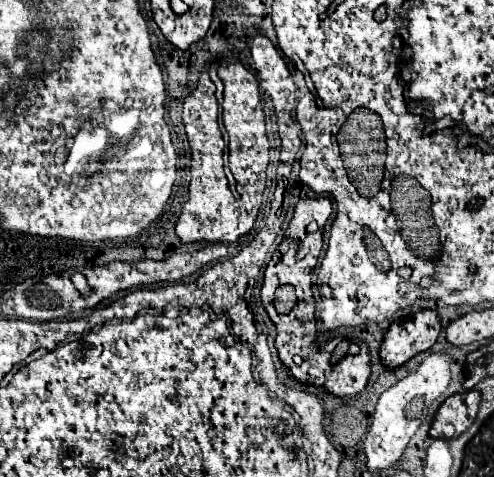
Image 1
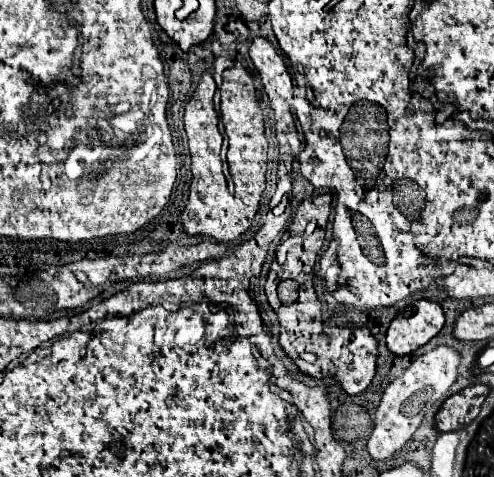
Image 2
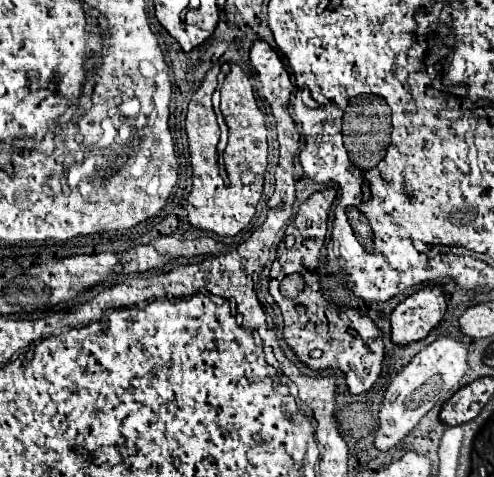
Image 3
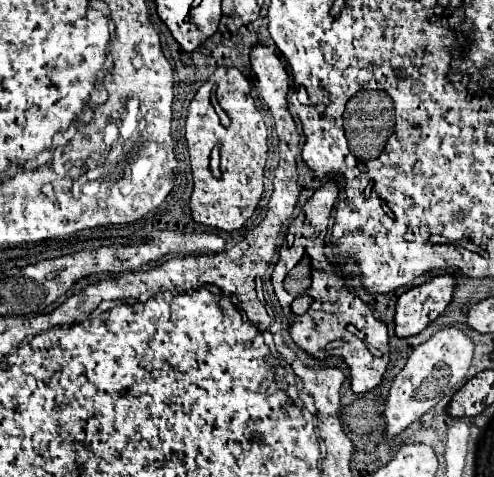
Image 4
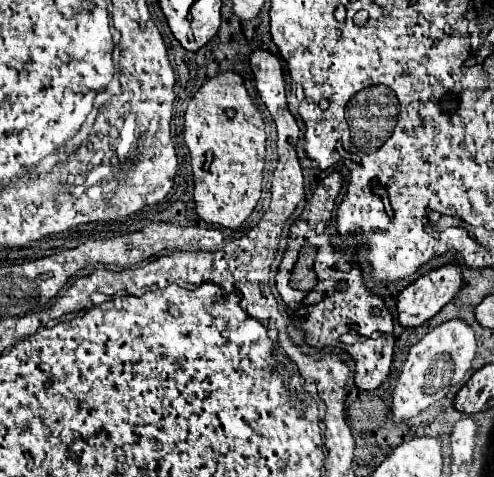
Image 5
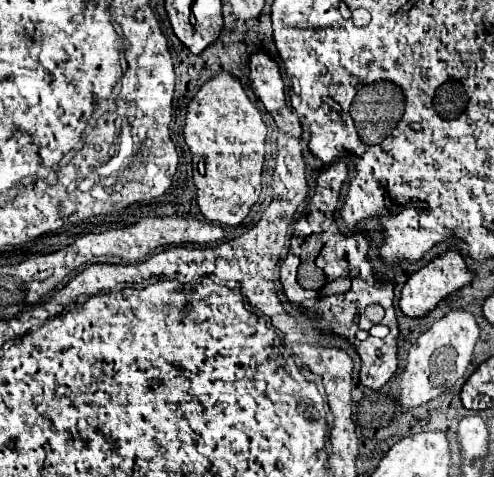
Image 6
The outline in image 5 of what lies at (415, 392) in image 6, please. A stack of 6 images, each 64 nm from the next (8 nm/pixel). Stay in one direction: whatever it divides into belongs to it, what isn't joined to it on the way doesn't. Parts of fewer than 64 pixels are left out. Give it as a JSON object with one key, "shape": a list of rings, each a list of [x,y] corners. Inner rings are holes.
{"shape":[[[448,320],[440,326],[436,326],[430,334],[426,334],[420,342],[416,342],[410,352],[408,360],[402,366],[402,372],[398,376],[398,382],[392,392],[392,422],[400,424],[410,420],[412,416],[420,414],[440,398],[444,398],[450,390],[450,386],[460,384],[470,370],[472,358],[476,352],[476,338],[468,324],[462,320]]]}

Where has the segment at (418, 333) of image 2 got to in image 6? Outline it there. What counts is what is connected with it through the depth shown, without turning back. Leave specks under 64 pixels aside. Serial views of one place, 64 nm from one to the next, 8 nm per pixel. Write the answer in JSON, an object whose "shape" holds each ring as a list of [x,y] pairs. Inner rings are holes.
{"shape":[[[450,250],[440,258],[434,258],[430,264],[426,264],[424,268],[420,268],[416,274],[412,274],[406,282],[406,286],[402,288],[402,296],[400,296],[400,310],[404,316],[408,318],[422,318],[426,316],[430,310],[434,310],[438,306],[440,300],[444,300],[446,296],[450,296],[452,292],[460,290],[462,286],[466,286],[470,280],[474,278],[474,274],[466,268],[464,258],[460,256],[460,252]]]}

